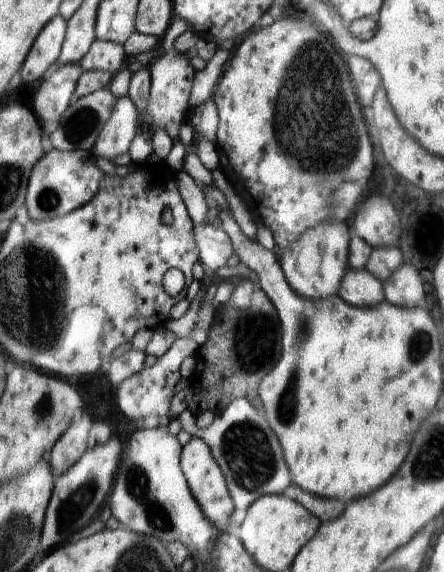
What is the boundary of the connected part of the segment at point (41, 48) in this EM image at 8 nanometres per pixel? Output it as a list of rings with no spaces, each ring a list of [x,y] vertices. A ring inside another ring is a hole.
[[[56,16],[47,29],[43,29],[43,37],[35,41],[35,49],[31,49],[31,57],[27,57],[27,65],[23,65],[19,81],[37,81],[41,75],[49,70],[49,65],[59,57],[59,51],[65,36],[65,21]]]

